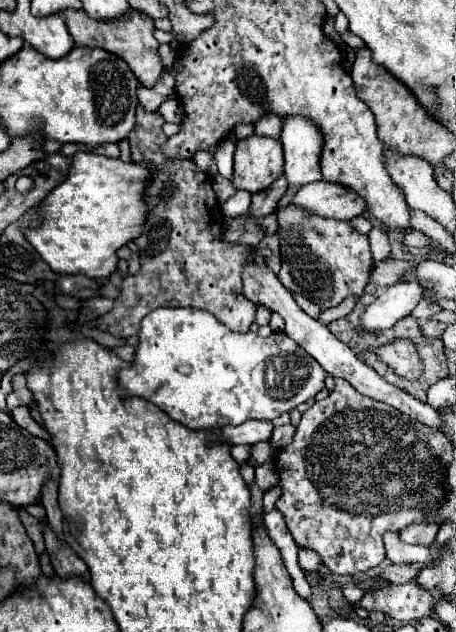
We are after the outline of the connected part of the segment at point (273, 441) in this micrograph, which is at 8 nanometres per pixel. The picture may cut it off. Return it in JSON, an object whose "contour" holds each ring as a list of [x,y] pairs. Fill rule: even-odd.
{"contour":[[[288,423],[288,425],[282,425],[282,427],[276,427],[272,431],[272,437],[270,437],[270,445],[274,449],[280,449],[280,447],[286,447],[290,441],[292,441],[292,435],[294,435],[294,425]]]}

